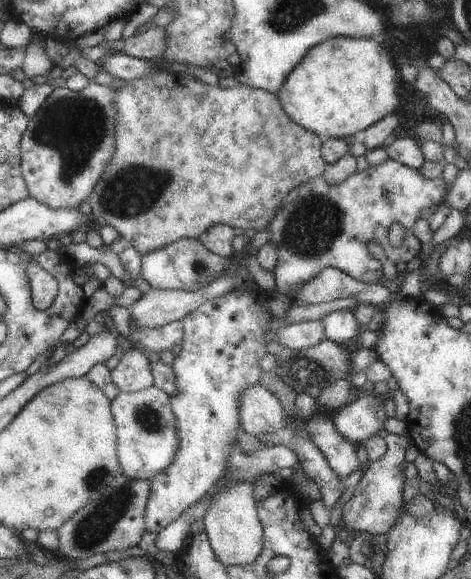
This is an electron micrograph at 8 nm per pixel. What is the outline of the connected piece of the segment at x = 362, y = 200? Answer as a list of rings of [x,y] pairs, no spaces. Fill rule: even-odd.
[[[392,159],[362,172],[356,171],[338,184],[330,184],[319,176],[297,186],[282,200],[272,222],[265,228],[269,242],[278,250],[273,270],[276,290],[289,295],[314,280],[328,266],[364,284],[383,281],[382,265],[386,260],[396,266],[418,256],[422,243],[414,235],[412,226],[423,210],[436,208],[446,198],[447,189],[448,184],[442,177],[428,180],[420,170]],[[394,222],[406,228],[400,246],[392,246],[388,240]]]

